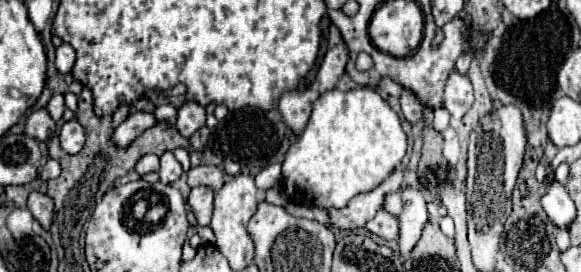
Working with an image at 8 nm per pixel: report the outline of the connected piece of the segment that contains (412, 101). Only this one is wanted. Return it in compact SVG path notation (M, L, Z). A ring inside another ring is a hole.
M402 91L400 95L400 105L402 105L402 113L404 113L404 119L410 123L410 125L416 125L420 119L422 119L422 103L410 93L410 91Z

